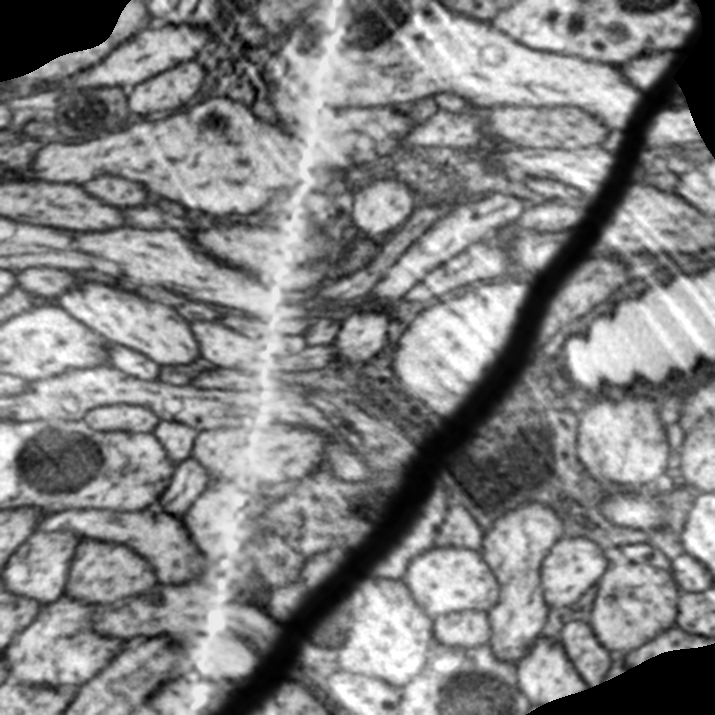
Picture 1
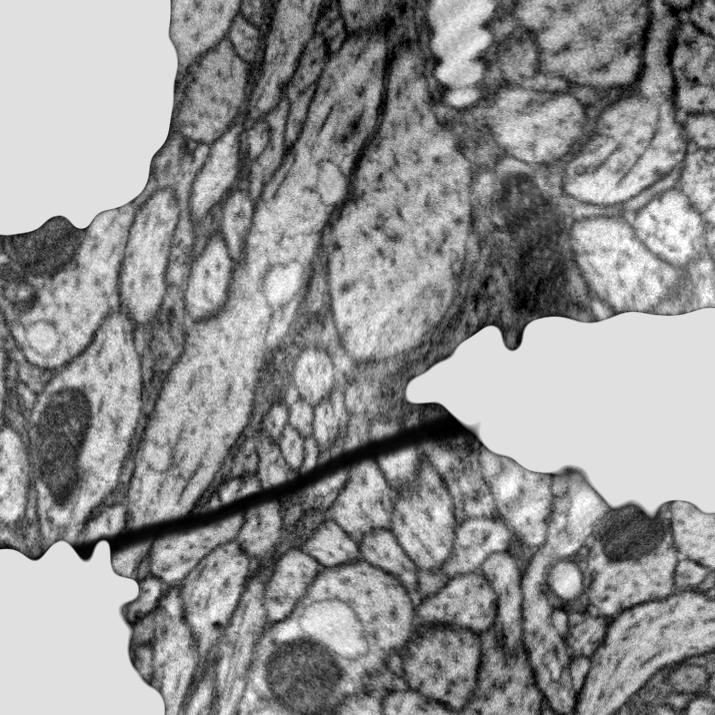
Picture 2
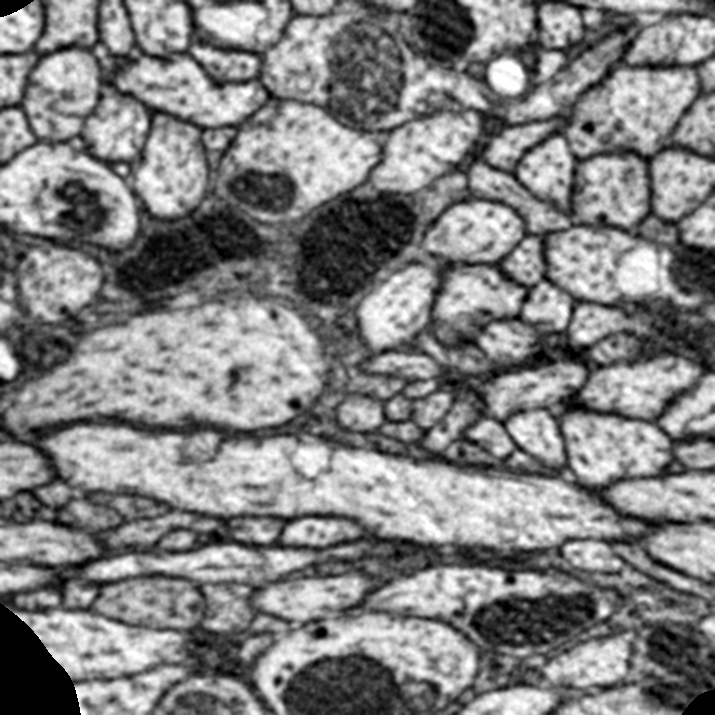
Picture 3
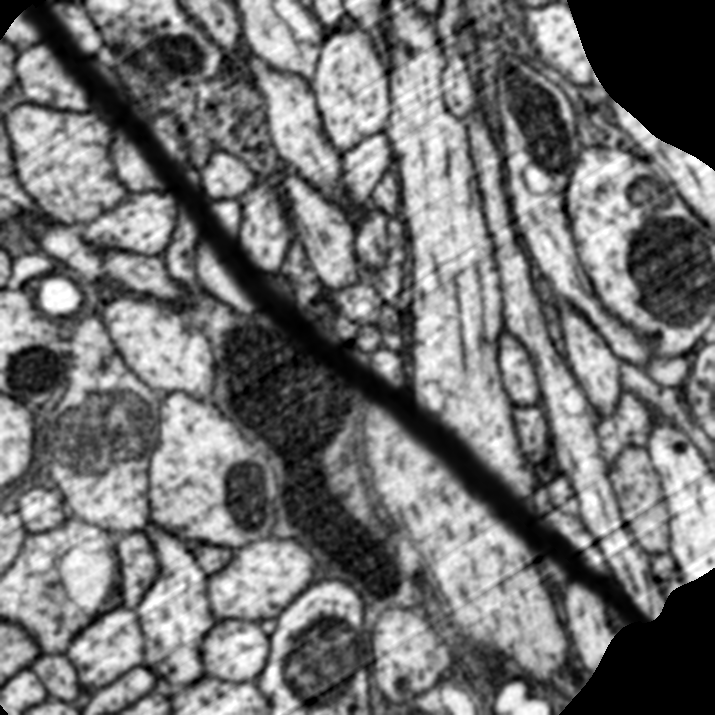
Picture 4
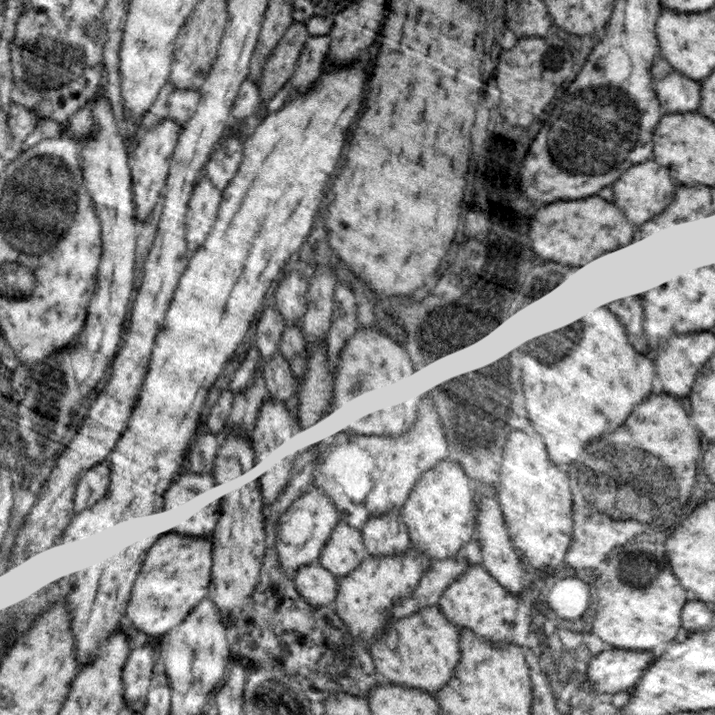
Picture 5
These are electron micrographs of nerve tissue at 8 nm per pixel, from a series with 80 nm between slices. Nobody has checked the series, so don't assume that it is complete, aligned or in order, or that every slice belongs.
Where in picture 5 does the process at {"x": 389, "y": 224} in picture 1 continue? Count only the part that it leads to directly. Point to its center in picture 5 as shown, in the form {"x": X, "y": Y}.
{"x": 205, "y": 200}

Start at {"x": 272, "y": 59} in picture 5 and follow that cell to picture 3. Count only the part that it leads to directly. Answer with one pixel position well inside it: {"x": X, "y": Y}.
{"x": 80, "y": 512}

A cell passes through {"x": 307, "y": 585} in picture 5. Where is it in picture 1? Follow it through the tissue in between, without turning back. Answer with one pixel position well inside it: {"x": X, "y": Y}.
{"x": 138, "y": 419}

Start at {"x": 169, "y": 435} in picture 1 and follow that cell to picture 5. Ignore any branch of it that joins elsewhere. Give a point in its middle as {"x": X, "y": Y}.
{"x": 347, "y": 548}

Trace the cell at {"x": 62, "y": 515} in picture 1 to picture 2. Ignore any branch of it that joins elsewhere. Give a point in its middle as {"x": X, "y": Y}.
{"x": 471, "y": 601}

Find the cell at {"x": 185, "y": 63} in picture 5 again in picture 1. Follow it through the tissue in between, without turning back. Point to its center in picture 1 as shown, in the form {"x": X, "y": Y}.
{"x": 570, "y": 128}

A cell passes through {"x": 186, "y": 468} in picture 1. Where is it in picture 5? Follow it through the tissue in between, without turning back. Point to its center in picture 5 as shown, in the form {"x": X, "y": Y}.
{"x": 386, "y": 536}

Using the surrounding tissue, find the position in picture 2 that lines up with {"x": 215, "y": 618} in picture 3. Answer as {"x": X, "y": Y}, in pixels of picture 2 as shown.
{"x": 173, "y": 136}

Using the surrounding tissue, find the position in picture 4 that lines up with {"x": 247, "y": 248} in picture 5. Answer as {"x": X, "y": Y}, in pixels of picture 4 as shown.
{"x": 456, "y": 386}

